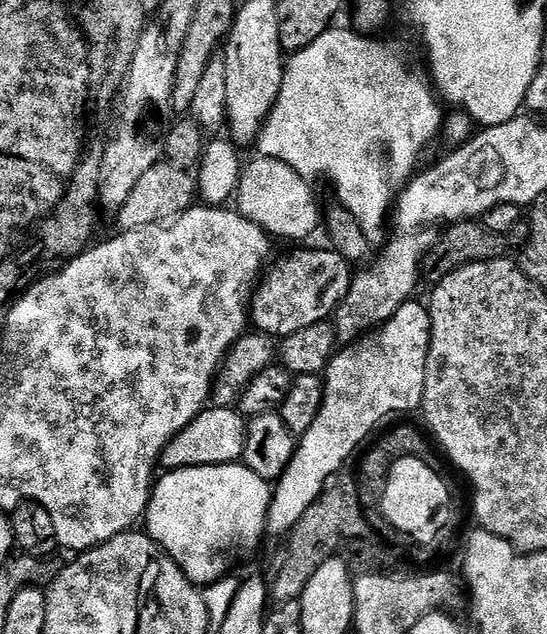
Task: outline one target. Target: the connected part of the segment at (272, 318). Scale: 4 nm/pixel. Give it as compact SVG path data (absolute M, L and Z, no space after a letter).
M296 251L274 263L265 270L250 304L250 319L255 330L265 331L267 335L283 337L331 320L346 293L350 293L354 271L337 251Z

